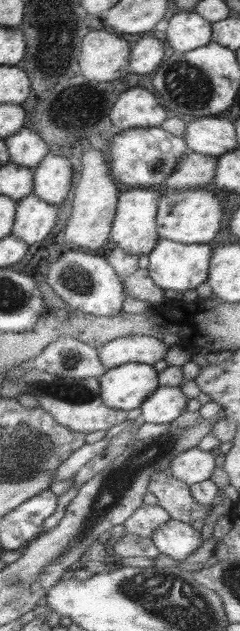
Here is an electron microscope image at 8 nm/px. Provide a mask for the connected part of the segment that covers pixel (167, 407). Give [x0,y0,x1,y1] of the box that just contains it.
[140,386,188,423]

